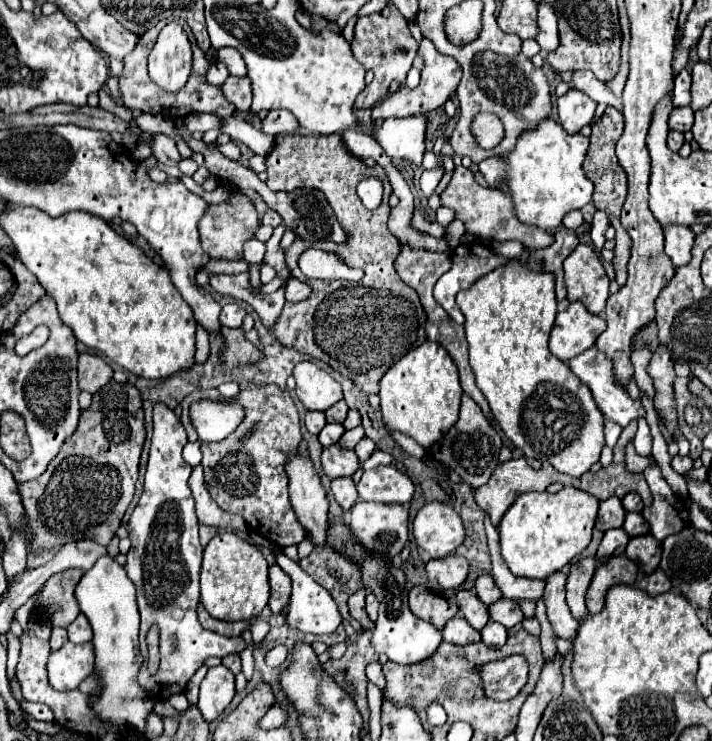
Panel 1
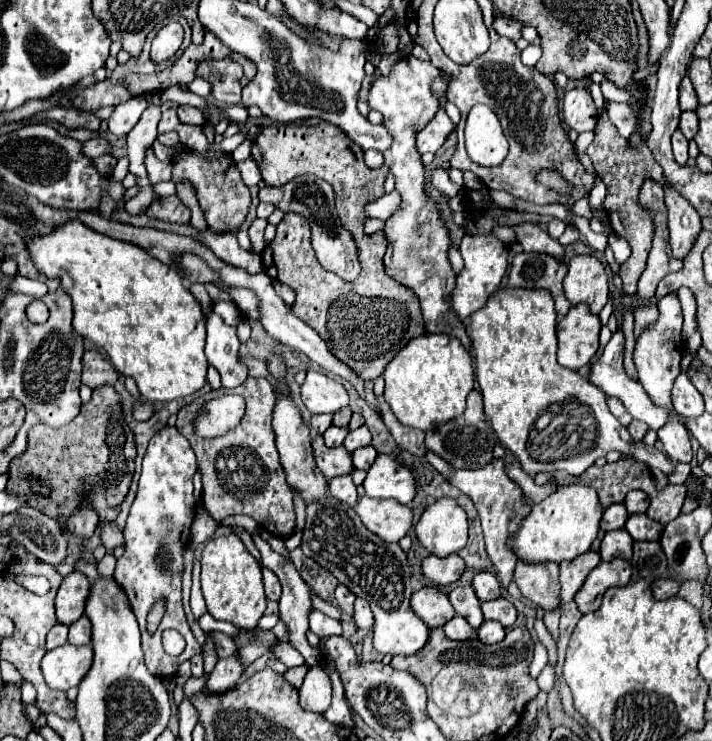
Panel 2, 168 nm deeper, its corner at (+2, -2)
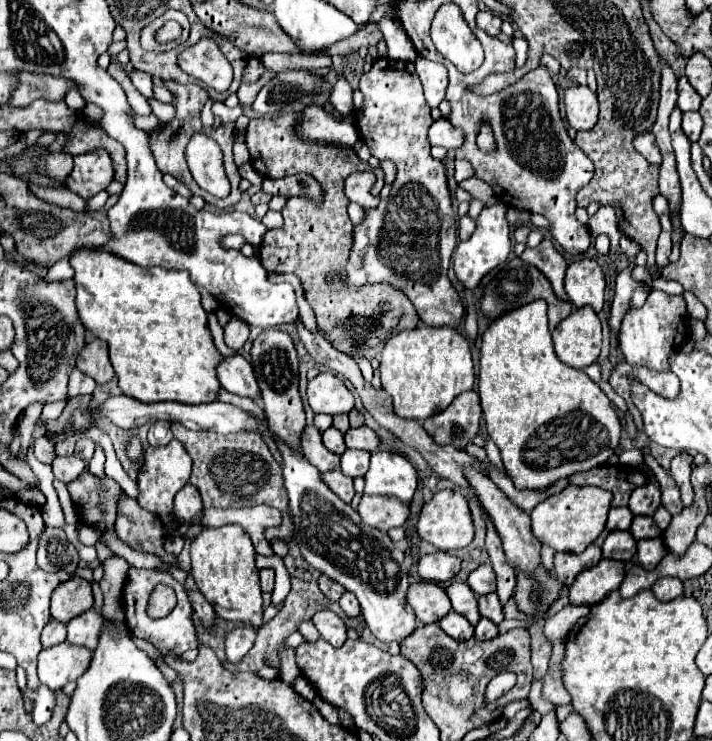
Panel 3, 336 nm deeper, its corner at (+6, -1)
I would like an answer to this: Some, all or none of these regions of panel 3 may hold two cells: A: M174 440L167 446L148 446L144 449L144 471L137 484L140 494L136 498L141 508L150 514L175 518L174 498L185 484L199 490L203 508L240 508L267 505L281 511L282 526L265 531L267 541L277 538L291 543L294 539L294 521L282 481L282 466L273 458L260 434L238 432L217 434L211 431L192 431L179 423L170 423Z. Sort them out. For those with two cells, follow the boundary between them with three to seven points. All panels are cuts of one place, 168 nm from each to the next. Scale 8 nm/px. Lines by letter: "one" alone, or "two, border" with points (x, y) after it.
A: two, border (174, 439), (183, 446), (191, 460), (188, 483)

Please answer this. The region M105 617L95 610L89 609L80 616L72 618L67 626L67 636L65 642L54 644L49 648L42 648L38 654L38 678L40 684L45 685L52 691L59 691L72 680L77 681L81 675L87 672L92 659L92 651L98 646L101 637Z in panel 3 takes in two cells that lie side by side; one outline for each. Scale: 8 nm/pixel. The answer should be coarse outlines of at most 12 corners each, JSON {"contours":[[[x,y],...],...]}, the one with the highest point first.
{"contours":[[[89,609],[66,624],[66,640],[95,651],[106,619]],[[67,640],[38,654],[40,684],[62,690],[92,651]]]}

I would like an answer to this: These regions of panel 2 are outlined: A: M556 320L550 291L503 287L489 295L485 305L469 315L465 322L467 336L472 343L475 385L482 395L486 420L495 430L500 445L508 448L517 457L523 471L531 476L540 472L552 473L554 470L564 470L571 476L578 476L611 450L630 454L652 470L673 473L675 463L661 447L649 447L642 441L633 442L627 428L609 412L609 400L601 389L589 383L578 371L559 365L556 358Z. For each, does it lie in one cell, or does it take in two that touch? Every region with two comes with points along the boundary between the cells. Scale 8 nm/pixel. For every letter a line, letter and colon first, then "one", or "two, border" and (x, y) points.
A: one

